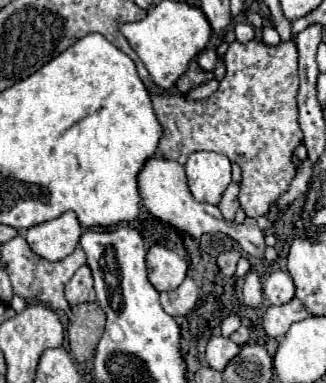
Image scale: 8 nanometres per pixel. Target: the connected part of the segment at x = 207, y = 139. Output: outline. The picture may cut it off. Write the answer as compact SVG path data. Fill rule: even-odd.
M234 41L224 57L226 77L220 81L216 93L208 99L192 101L186 95L152 95L154 111L164 125L164 139L160 141L160 155L164 159L174 159L180 165L186 163L188 155L200 149L214 149L216 153L224 153L230 161L238 163L242 169L240 181L240 205L246 217L260 217L270 211L284 191L288 191L296 169L292 165L292 151L302 143L302 131L298 125L298 111L296 111L296 43L280 43L276 47L266 45L262 41L248 41L238 43Z

